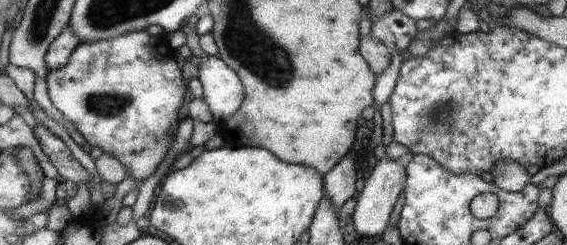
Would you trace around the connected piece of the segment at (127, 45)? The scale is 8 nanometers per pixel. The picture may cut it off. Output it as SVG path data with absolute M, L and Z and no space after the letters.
M147 30L128 32L126 34L115 36L116 38L110 38L110 40L98 40L91 43L80 43L74 52L70 55L68 64L63 67L51 70L46 76L47 89L49 97L53 105L60 110L67 120L71 120L75 125L75 128L86 139L89 146L102 149L102 152L108 156L113 156L124 168L127 170L127 174L138 181L144 181L146 178L150 178L152 174L158 170L158 165L164 160L170 150L170 146L174 142L176 132L178 132L178 124L181 119L178 117L180 108L184 106L184 100L186 100L186 82L184 76L182 76L182 69L178 66L176 61L175 50L167 44L165 35L151 35Z

